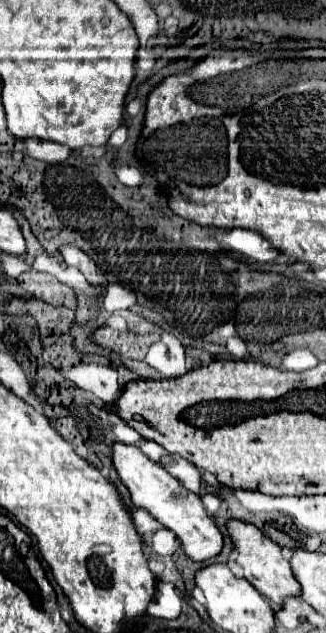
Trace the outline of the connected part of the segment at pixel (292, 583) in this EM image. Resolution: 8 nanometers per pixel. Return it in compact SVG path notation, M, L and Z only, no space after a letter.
M229 519L227 521L227 533L229 533L229 539L233 543L233 549L237 553L237 563L243 569L243 577L259 593L267 595L275 607L279 607L285 597L297 595L301 591L299 589L299 583L297 583L297 579L295 579L295 575L291 571L289 561L281 555L279 545L273 543L267 535L263 535L255 525L245 523L245 521L239 521L239 519Z

